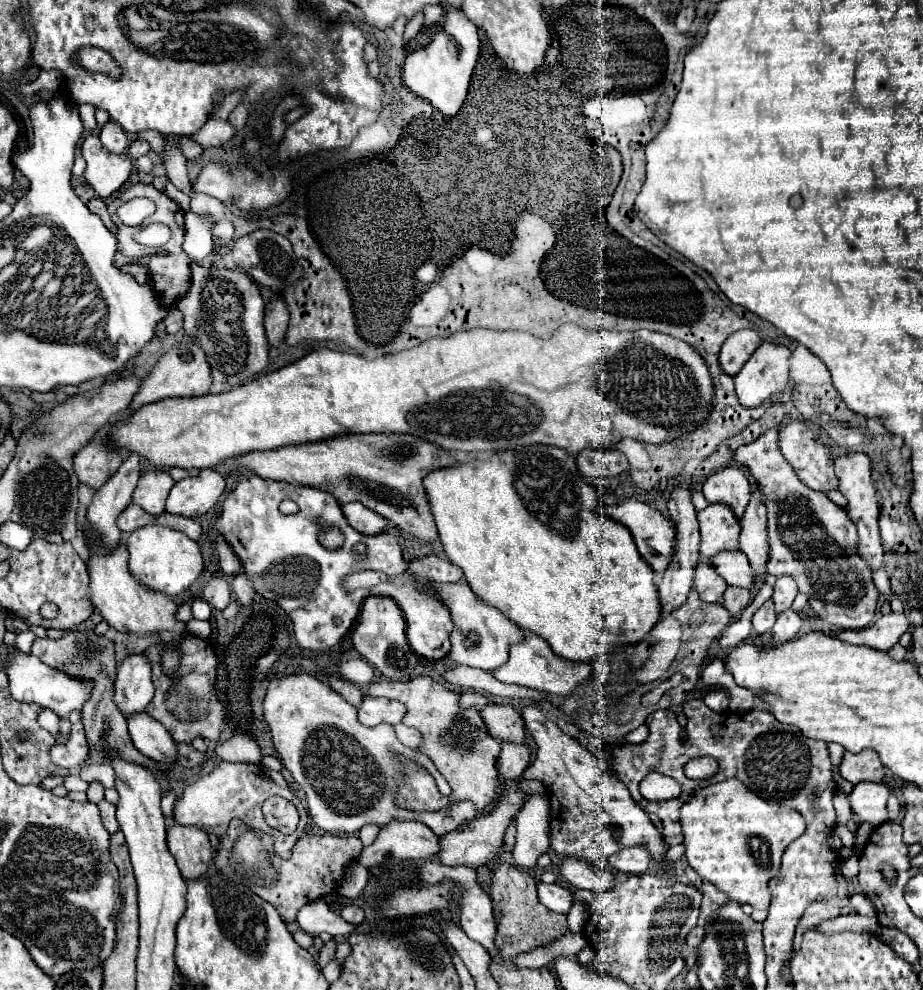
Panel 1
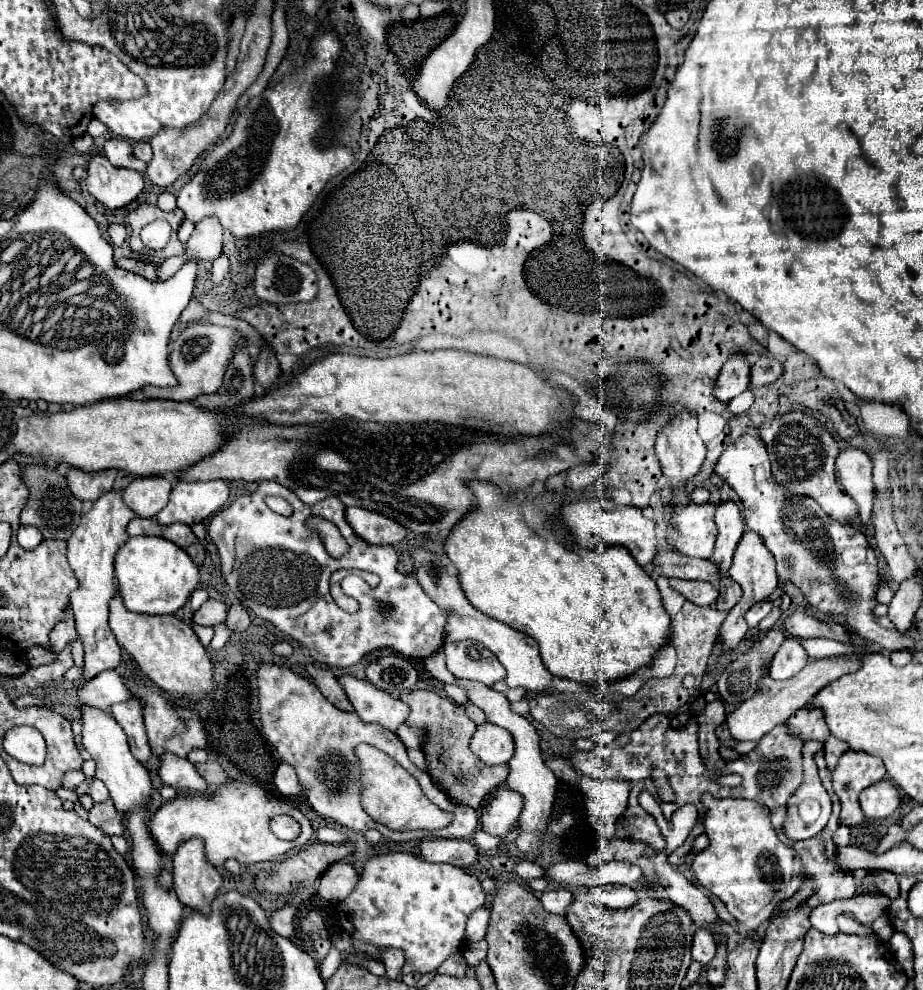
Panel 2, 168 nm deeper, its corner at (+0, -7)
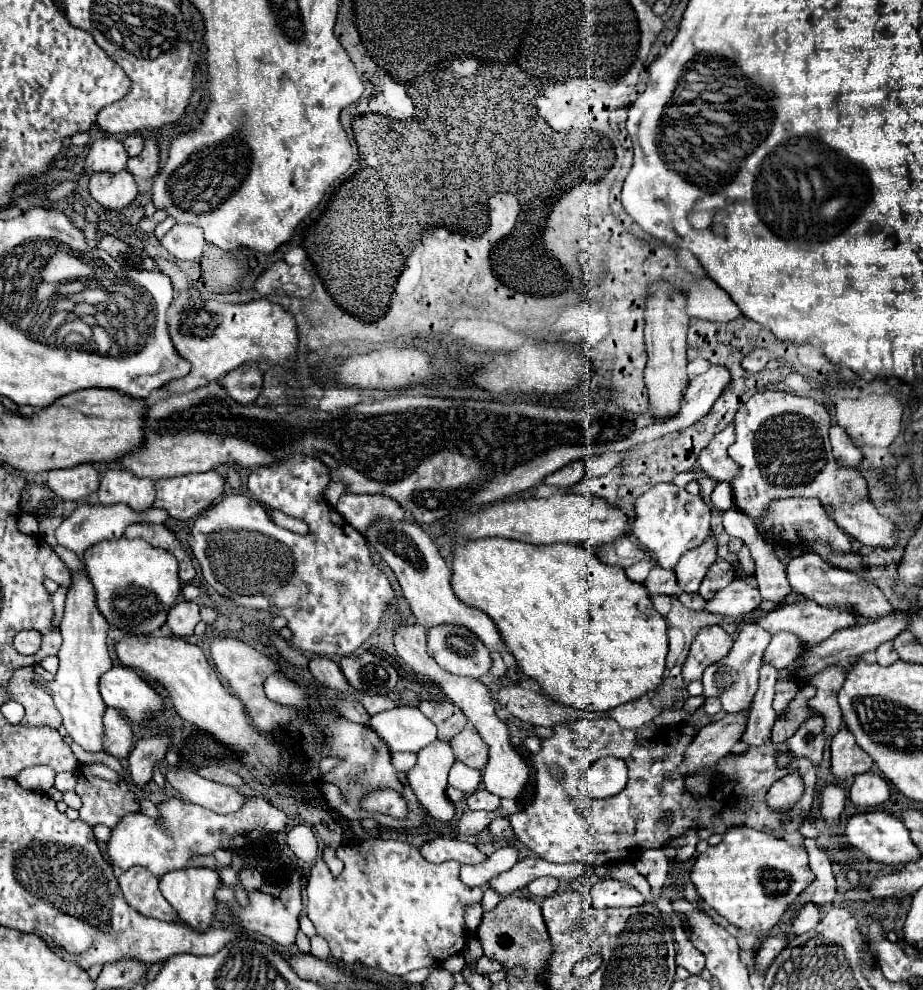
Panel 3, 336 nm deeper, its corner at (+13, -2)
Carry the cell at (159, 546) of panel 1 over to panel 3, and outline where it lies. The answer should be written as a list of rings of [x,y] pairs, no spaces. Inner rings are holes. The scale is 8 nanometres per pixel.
[[[123,537],[89,547],[83,561],[97,591],[97,607],[111,625],[125,633],[151,635],[167,621],[167,613],[181,589],[177,561],[171,553],[141,541],[141,537]]]

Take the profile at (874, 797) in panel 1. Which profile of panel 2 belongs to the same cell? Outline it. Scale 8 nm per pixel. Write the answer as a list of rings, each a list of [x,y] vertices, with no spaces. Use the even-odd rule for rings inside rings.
[[[880,780],[860,794],[860,806],[866,818],[886,818],[898,808],[898,804],[900,794],[890,780]]]

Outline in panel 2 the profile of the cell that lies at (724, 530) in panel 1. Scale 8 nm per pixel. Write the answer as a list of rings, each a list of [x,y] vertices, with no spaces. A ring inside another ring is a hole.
[[[690,500],[686,506],[676,508],[668,522],[672,524],[672,532],[666,536],[668,546],[672,546],[676,552],[684,554],[684,556],[694,556],[694,558],[710,558],[712,550],[714,550],[714,542],[716,542],[716,524],[714,524],[714,504],[712,502],[704,502],[704,504],[696,504],[694,500]]]

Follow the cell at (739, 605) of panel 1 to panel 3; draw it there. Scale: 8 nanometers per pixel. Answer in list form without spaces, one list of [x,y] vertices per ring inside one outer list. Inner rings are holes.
[[[717,559],[707,571],[707,577],[699,587],[699,595],[703,599],[711,599],[719,589],[727,587],[733,579],[735,579],[735,571],[731,569],[731,565],[725,559]]]

